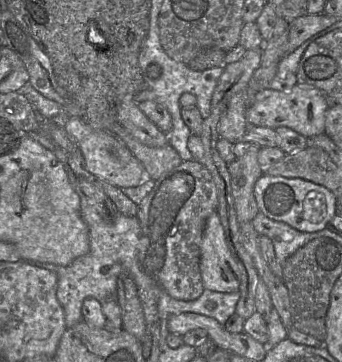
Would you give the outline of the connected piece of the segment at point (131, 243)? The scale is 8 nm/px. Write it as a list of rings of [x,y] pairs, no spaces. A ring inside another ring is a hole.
[[[61,149],[55,150],[56,157],[66,166],[69,180],[80,196],[81,217],[88,227],[89,251],[87,254],[74,259],[69,265],[59,266],[52,263],[33,263],[38,267],[54,272],[58,279],[56,298],[61,304],[67,328],[73,327],[83,320],[81,308],[85,299],[94,298],[103,303],[115,300],[117,280],[120,275],[129,275],[138,290],[153,290],[159,285],[145,274],[138,261],[138,242],[140,238],[140,224],[137,216],[125,216],[116,212],[112,220],[104,220],[96,207],[89,204],[81,191],[73,171],[68,164],[68,154]]]

